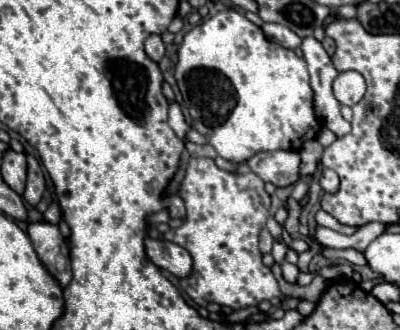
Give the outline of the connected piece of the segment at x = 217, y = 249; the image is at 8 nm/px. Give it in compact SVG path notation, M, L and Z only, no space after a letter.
M192 158L178 192L186 204L186 220L180 228L168 230L164 238L186 248L194 260L194 272L180 280L184 292L198 306L216 302L232 310L280 296L278 282L262 264L258 250L258 232L266 226L270 210L264 182L254 172L232 174L220 170L212 158Z

